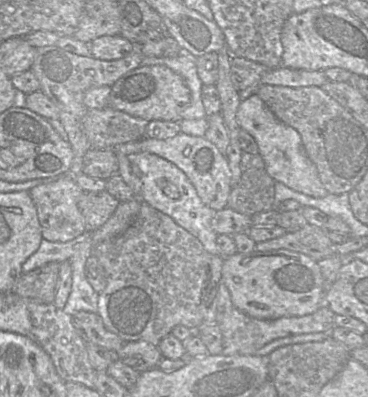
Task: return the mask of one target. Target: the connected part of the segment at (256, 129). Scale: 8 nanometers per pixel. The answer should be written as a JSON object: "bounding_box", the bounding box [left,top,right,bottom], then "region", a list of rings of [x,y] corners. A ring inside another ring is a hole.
{"bounding_box":[236,93,328,198],"region":[[[257,93],[241,101],[236,118],[240,127],[251,134],[264,160],[265,170],[276,182],[315,198],[323,198],[328,191],[323,186],[315,164],[308,157],[301,135],[280,121]]]}

